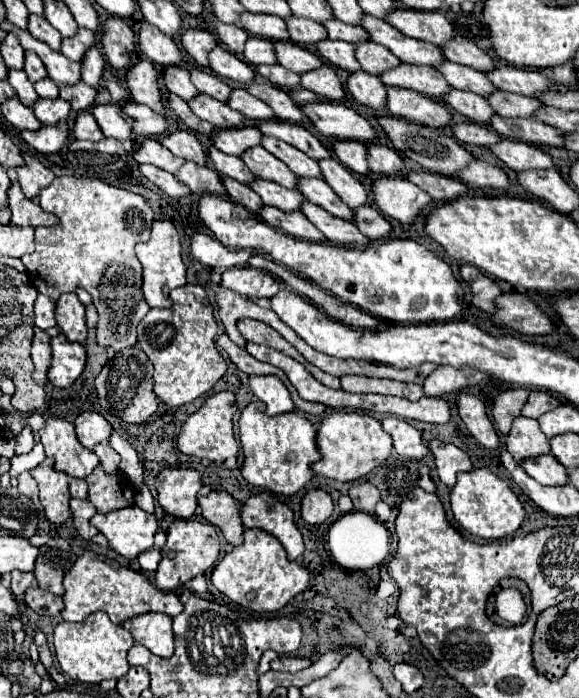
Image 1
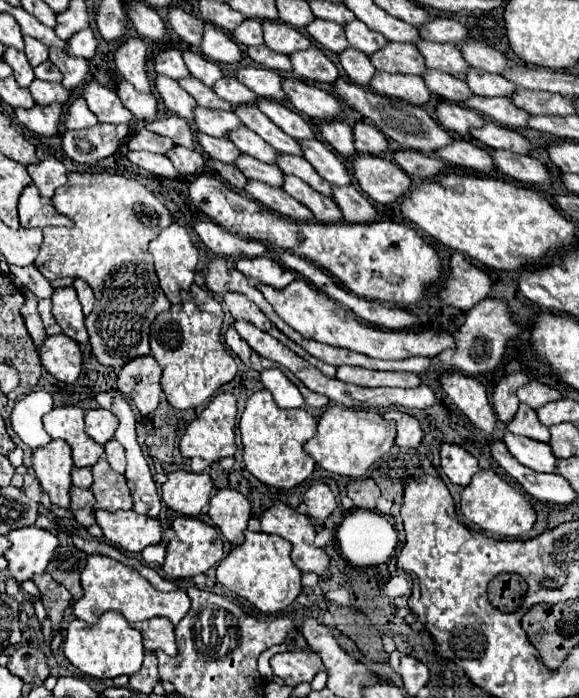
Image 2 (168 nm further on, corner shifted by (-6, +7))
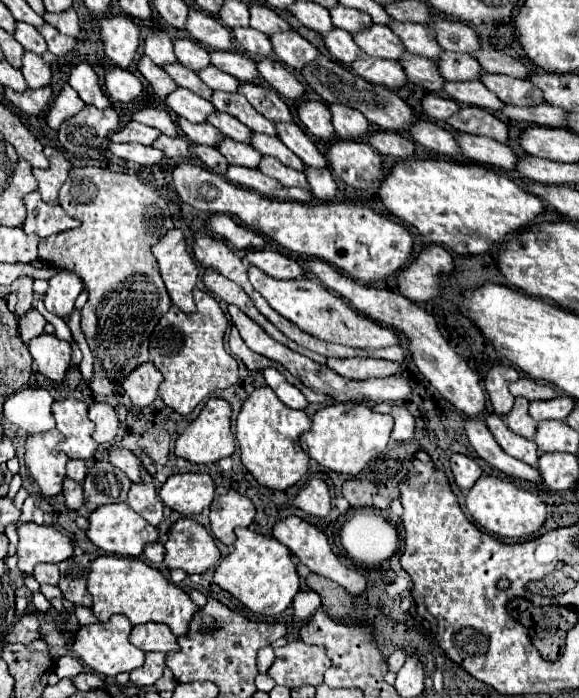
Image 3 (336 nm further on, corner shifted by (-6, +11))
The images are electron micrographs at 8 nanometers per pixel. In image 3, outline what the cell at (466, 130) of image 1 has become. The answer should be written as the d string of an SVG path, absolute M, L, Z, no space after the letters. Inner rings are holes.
M435 94L423 96L421 106L423 106L423 112L433 120L447 120L451 114L455 114L459 110L459 104L455 100L435 96Z

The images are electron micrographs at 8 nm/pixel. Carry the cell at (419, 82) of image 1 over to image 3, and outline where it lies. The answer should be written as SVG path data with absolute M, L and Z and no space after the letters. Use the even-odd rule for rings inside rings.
M371 24L369 28L353 34L355 44L369 56L397 60L405 50L401 40L387 28L379 24Z

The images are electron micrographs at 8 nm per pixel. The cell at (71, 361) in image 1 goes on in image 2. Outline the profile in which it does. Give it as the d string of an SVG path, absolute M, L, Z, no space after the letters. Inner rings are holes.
M57 334L47 336L45 342L39 346L39 358L43 368L61 382L75 382L81 372L83 352L81 346L75 344L69 336Z

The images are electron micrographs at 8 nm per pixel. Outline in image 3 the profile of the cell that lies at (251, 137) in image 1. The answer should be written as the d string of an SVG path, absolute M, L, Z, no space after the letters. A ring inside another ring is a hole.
M177 88L173 90L167 98L165 104L177 114L187 118L189 122L207 122L207 116L215 112L213 104L209 100L203 100L201 96L195 96L187 88Z

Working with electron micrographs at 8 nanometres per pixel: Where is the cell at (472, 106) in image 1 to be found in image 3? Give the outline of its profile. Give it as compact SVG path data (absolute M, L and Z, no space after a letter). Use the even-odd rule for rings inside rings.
M405 52L399 58L399 64L403 66L411 84L417 84L433 94L443 94L443 78L433 60Z

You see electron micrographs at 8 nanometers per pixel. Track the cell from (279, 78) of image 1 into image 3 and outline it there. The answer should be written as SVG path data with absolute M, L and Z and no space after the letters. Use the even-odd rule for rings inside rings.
M233 28L233 36L235 40L251 54L255 56L271 56L273 54L273 48L271 48L271 42L265 34L261 34L259 30L253 30L253 28Z

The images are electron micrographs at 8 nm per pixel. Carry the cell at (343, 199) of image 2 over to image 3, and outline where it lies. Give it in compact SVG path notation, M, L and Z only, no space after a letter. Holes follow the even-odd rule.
M305 166L305 176L307 176L307 182L309 182L311 194L313 194L317 200L329 202L329 200L335 198L335 194L337 194L337 184L335 184L333 174L331 174L329 168L307 168L307 166Z

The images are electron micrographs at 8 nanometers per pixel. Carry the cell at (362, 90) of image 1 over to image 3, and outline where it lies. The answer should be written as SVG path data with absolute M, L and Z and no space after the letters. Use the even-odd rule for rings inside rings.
M333 28L331 32L323 34L323 42L333 58L337 58L341 64L349 66L359 56L359 46L353 42L349 32L343 32L339 28Z

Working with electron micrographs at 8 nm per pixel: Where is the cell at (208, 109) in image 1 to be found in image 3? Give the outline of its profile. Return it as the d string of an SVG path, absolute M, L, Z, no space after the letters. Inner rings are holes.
M181 62L165 64L163 70L177 82L177 86L183 86L183 88L191 90L191 92L195 92L197 96L201 96L201 98L205 98L205 100L211 98L211 92L213 92L213 90L207 88L207 86L199 80L199 76L197 76L193 70L185 68Z

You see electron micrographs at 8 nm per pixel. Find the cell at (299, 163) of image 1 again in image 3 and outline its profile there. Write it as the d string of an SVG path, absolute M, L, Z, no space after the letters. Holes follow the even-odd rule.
M215 90L213 96L211 96L211 104L215 104L215 108L219 112L227 112L227 114L235 116L239 122L243 122L253 132L263 132L263 134L275 136L273 122L269 122L265 116L261 116L247 102L247 98L243 98L239 92L219 92L219 90Z

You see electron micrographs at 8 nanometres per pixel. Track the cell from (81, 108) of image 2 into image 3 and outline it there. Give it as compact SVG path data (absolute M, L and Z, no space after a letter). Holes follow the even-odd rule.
M63 84L61 92L57 94L57 98L53 100L51 108L49 108L47 114L45 114L45 122L47 122L51 128L57 130L63 120L67 120L67 118L73 116L75 112L79 112L83 106L85 106L85 104L83 104L83 100L79 100L77 92L75 92L69 84Z

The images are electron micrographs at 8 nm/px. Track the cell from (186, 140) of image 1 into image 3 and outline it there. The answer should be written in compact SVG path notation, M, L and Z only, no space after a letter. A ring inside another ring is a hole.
M149 106L141 108L131 116L131 120L141 122L145 126L153 126L153 128L157 128L159 132L163 132L167 136L177 136L177 124L169 116L169 112L163 110L163 108L149 108Z

